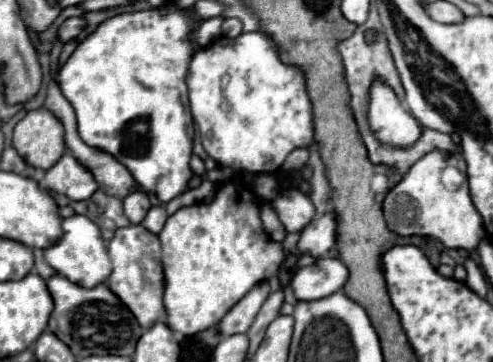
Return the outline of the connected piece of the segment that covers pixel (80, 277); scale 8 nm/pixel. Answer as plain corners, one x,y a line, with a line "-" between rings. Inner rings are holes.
73,215
69,219
63,219
63,237
57,245
45,249
45,259
59,275
87,289
103,283
113,271
113,263
101,237
101,229
85,215

